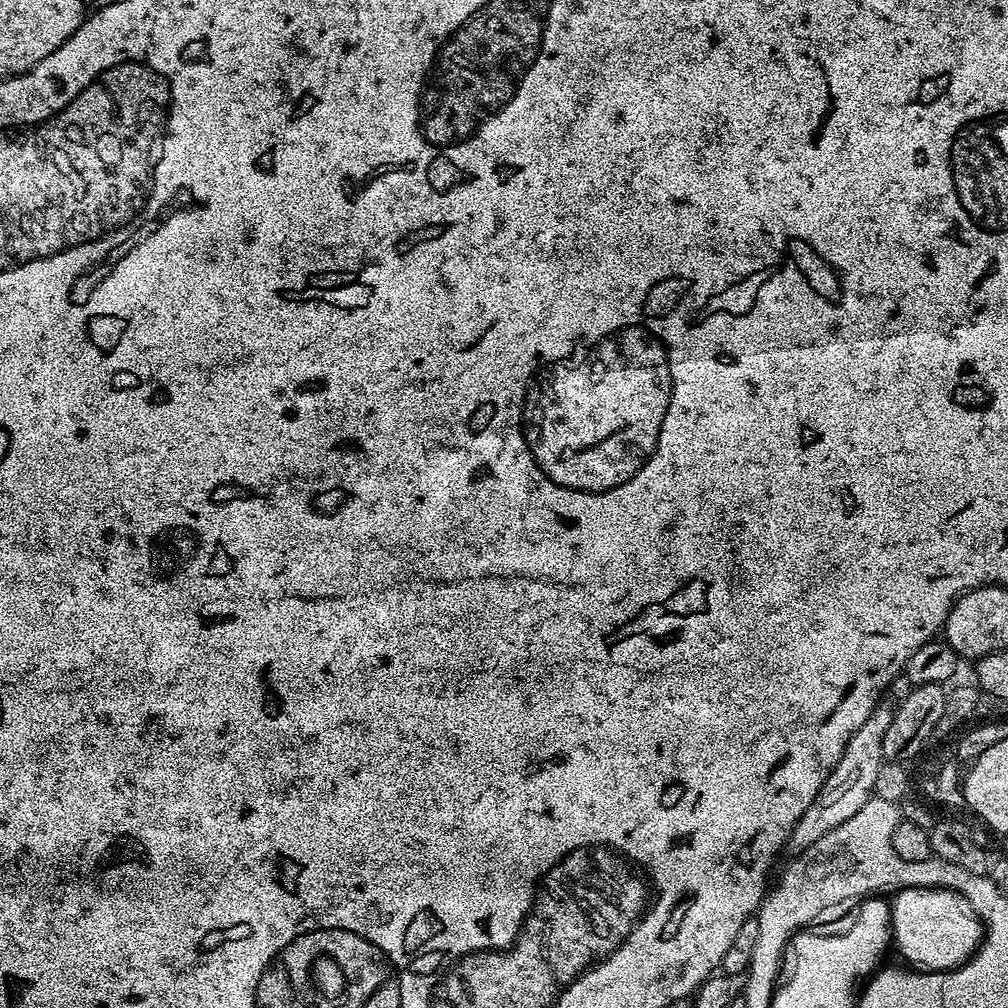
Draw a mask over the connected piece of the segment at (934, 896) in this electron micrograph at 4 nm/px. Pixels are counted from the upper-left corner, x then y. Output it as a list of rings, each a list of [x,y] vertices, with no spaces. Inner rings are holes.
[[[896,886],[896,928],[900,948],[908,960],[926,970],[947,970],[953,973],[955,970],[964,971],[965,966],[975,963],[988,948],[992,933],[985,913],[966,894],[958,894],[949,887],[936,887],[929,891],[926,888]],[[928,896],[931,900],[944,900],[944,920],[936,920],[936,928],[932,928],[932,920],[928,920],[928,916],[924,916],[924,920],[916,916],[916,912],[920,912],[920,904],[928,904]]]

